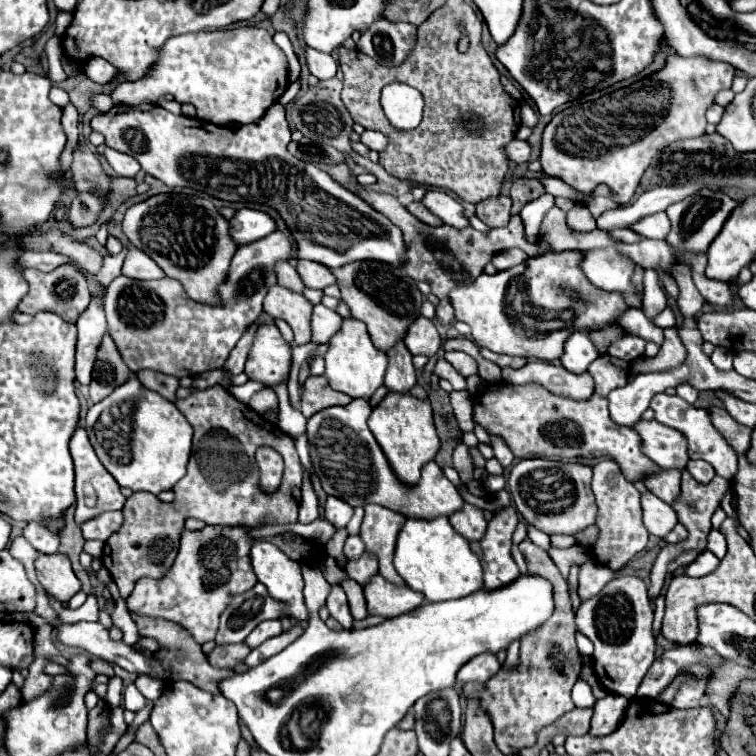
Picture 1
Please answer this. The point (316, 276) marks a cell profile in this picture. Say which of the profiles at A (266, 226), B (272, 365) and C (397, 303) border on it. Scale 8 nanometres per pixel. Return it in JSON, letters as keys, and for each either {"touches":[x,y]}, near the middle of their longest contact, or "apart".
{"A":"apart","B":"apart","C":{"touches":[333,275]}}

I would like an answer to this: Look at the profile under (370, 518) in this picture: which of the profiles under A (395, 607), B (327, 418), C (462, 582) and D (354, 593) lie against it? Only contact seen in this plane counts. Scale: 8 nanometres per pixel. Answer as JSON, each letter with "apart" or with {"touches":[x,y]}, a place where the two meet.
{"A":{"touches":[388,579]},"B":{"touches":[388,507]},"C":{"touches":[394,552]},"D":"apart"}

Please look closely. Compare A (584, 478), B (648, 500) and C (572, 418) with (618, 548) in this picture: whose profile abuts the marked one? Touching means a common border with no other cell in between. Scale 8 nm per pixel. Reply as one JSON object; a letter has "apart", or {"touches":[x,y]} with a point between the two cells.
{"A":{"touches":[594,496]},"B":{"touches":[641,516]},"C":{"touches":[620,469]}}

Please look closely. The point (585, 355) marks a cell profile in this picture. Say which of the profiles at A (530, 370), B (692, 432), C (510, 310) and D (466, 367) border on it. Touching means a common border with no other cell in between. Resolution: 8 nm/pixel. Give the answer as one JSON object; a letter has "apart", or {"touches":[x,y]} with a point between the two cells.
{"A":{"touches":[569,371]},"B":"apart","C":{"touches":[566,338]},"D":"apart"}

